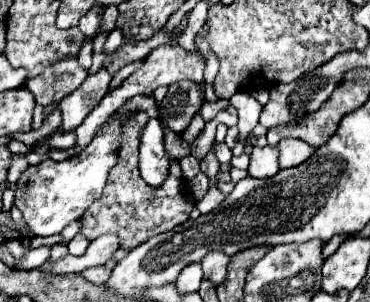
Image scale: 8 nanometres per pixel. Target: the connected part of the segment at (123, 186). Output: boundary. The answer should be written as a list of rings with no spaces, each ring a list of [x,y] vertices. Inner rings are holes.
[[[138,111],[132,115],[130,123],[124,126],[120,147],[120,159],[116,167],[108,175],[108,183],[104,187],[102,197],[94,201],[92,207],[82,217],[82,235],[90,241],[104,233],[116,233],[120,237],[122,247],[134,249],[136,245],[148,241],[154,235],[166,233],[176,225],[184,223],[194,209],[194,203],[188,195],[182,193],[184,179],[168,177],[160,189],[152,189],[144,183],[138,171],[138,143],[140,143],[140,127],[145,125],[149,116],[146,112]]]

